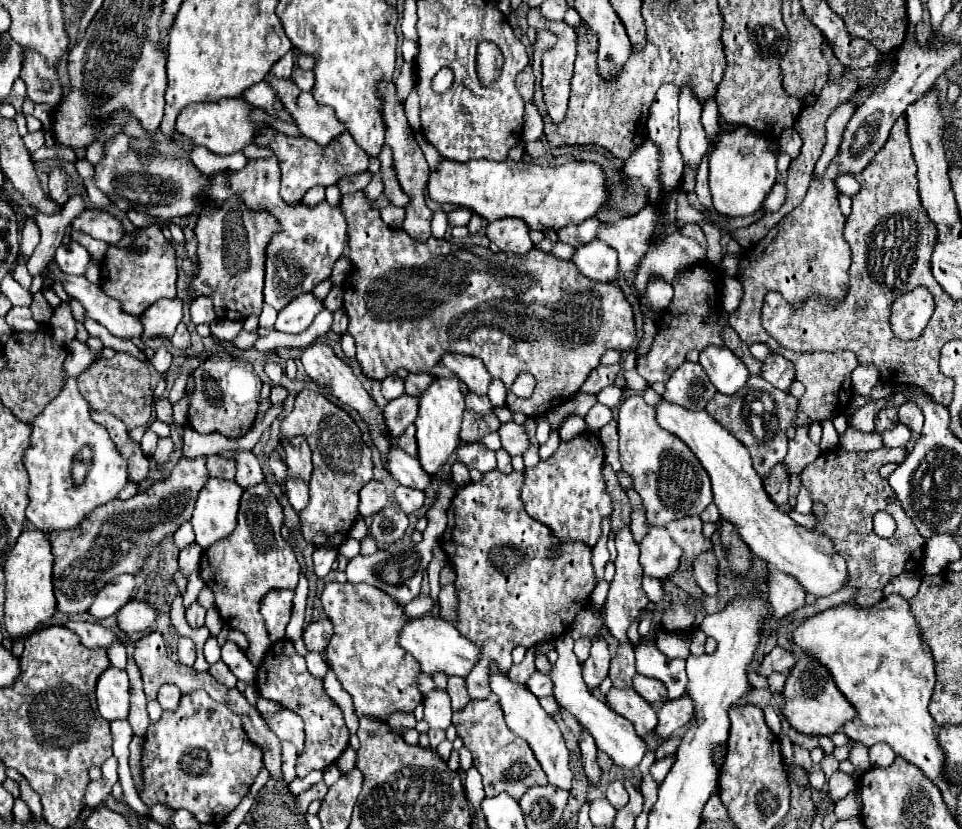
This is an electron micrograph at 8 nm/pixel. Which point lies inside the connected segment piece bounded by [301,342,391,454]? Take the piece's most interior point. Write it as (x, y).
(324, 368)

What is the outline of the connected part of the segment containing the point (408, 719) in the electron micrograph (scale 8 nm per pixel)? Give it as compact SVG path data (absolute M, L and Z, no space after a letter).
M393 714L389 720L387 720L387 724L389 724L389 730L391 732L395 732L395 734L403 734L405 730L411 730L411 728L415 728L415 716L413 714Z

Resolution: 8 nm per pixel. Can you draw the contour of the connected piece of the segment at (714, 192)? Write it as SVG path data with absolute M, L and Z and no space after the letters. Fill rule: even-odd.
M733 128L735 132L723 132L717 144L711 146L709 156L709 190L713 208L729 218L749 216L763 206L763 200L771 192L777 176L777 158L769 150L769 140L755 134L751 128Z

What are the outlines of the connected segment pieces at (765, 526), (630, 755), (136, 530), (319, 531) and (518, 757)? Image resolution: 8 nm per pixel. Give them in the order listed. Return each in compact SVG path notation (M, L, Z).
M661 400L655 406L655 418L663 430L681 438L699 458L701 466L711 478L713 502L717 504L721 516L739 528L741 538L747 540L747 546L757 558L765 560L769 568L775 566L777 570L793 576L809 594L815 594L817 598L829 596L831 592L843 588L847 580L847 568L845 560L835 552L833 542L819 532L797 526L789 518L789 514L781 512L767 498L763 482L751 466L751 456L747 448L731 432L717 424L717 420L707 414L707 410L695 412L679 404Z
M563 634L559 636L555 648L559 650L559 660L551 666L551 672L549 672L549 678L553 682L553 698L555 702L559 702L559 706L563 710L567 710L569 714L573 714L581 726L593 736L597 748L605 754L611 756L611 760L617 764L617 766L623 766L623 768L633 768L641 762L643 754L645 754L645 742L635 734L633 726L627 724L627 720L619 714L615 714L611 708L607 708L605 702L599 702L585 686L579 670L581 670L581 664L577 662L575 654L573 654L573 638L569 634Z
M181 458L167 480L155 482L151 488L129 500L115 498L95 508L95 512L87 514L85 520L71 530L47 532L55 554L53 592L57 610L65 614L81 614L93 602L95 592L115 576L139 572L151 548L167 534L173 534L183 522L191 520L197 494L207 480L205 458Z
M307 388L297 394L293 412L281 422L279 436L305 436L313 450L315 470L311 474L311 498L303 514L299 514L303 538L317 548L339 548L357 520L359 490L373 478L371 450L361 440L357 424L343 408Z
M495 694L485 700L471 700L463 710L453 712L451 722L457 730L457 736L461 736L463 746L469 748L473 754L473 764L483 776L483 788L487 798L507 792L511 798L519 800L531 786L547 784L545 772L535 760L529 744L507 728L503 720L503 710L499 706L499 698Z

